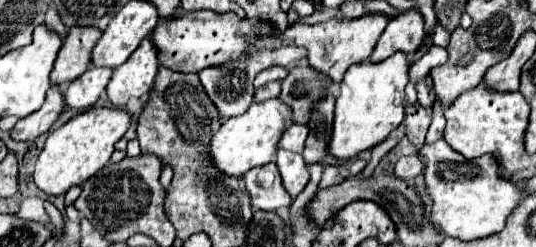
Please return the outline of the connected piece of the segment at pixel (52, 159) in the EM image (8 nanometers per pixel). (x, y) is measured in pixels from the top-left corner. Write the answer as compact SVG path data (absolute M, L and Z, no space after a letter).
M91 107L69 119L63 127L49 133L33 173L37 187L49 195L61 195L67 193L71 185L85 183L109 161L111 153L115 151L113 145L123 139L123 135L131 127L131 121L133 115L127 109Z

